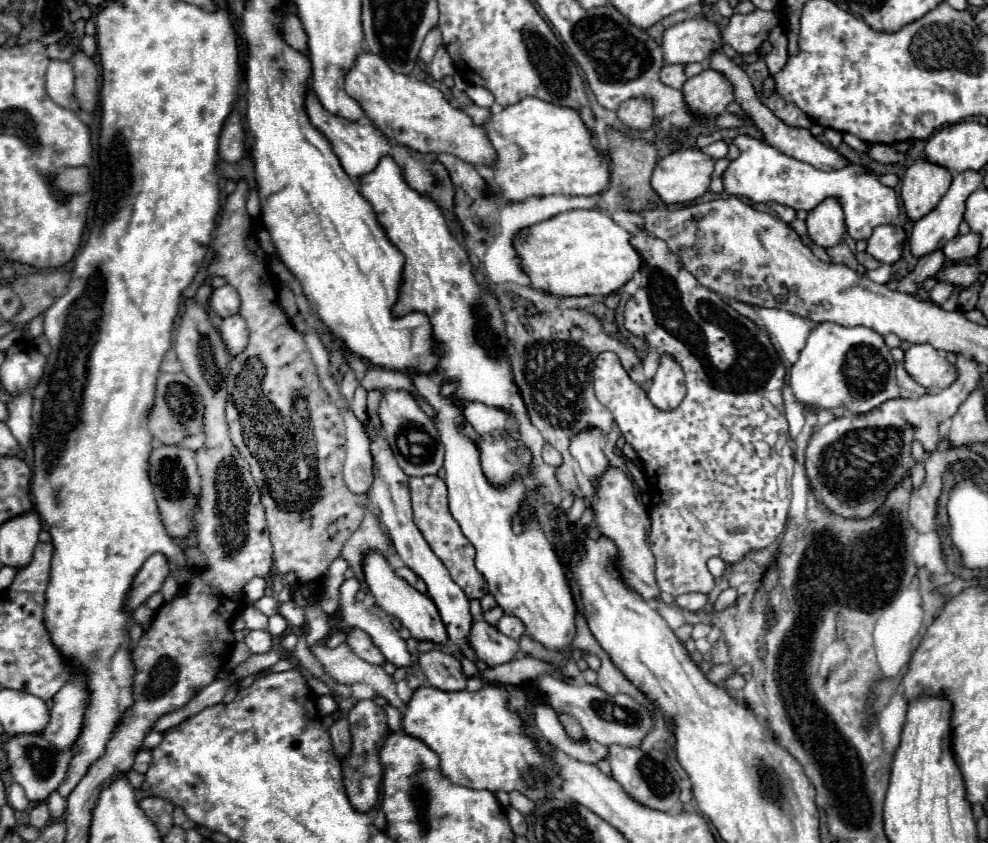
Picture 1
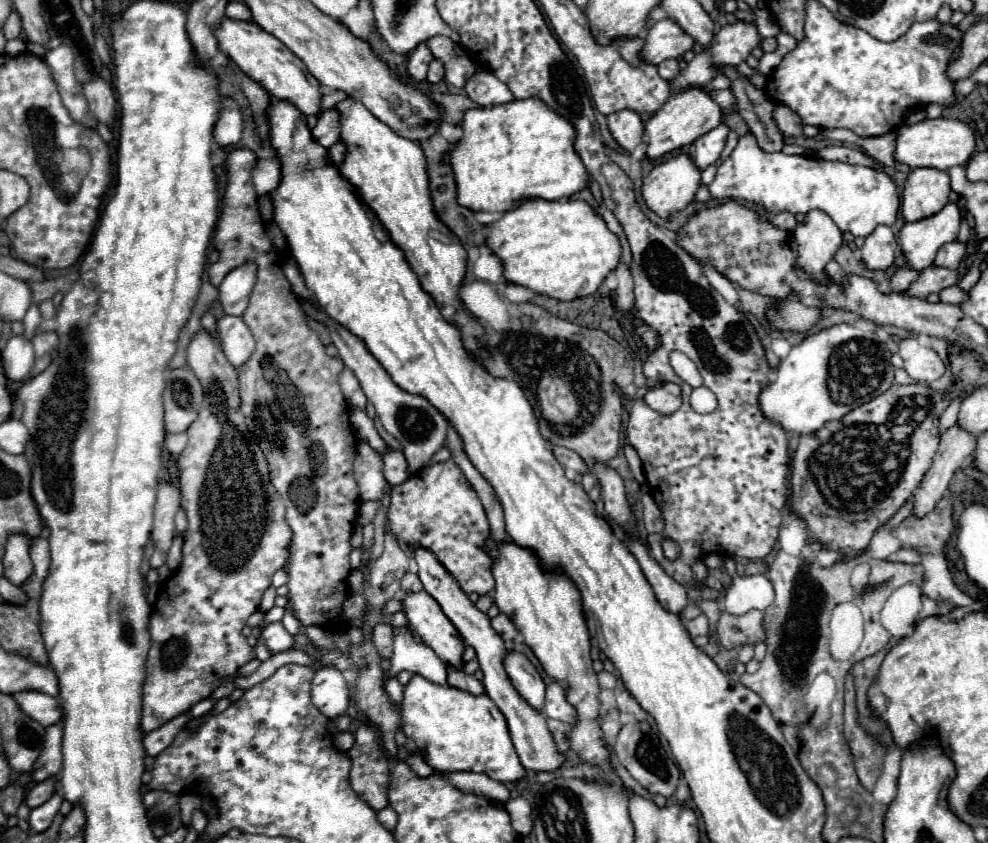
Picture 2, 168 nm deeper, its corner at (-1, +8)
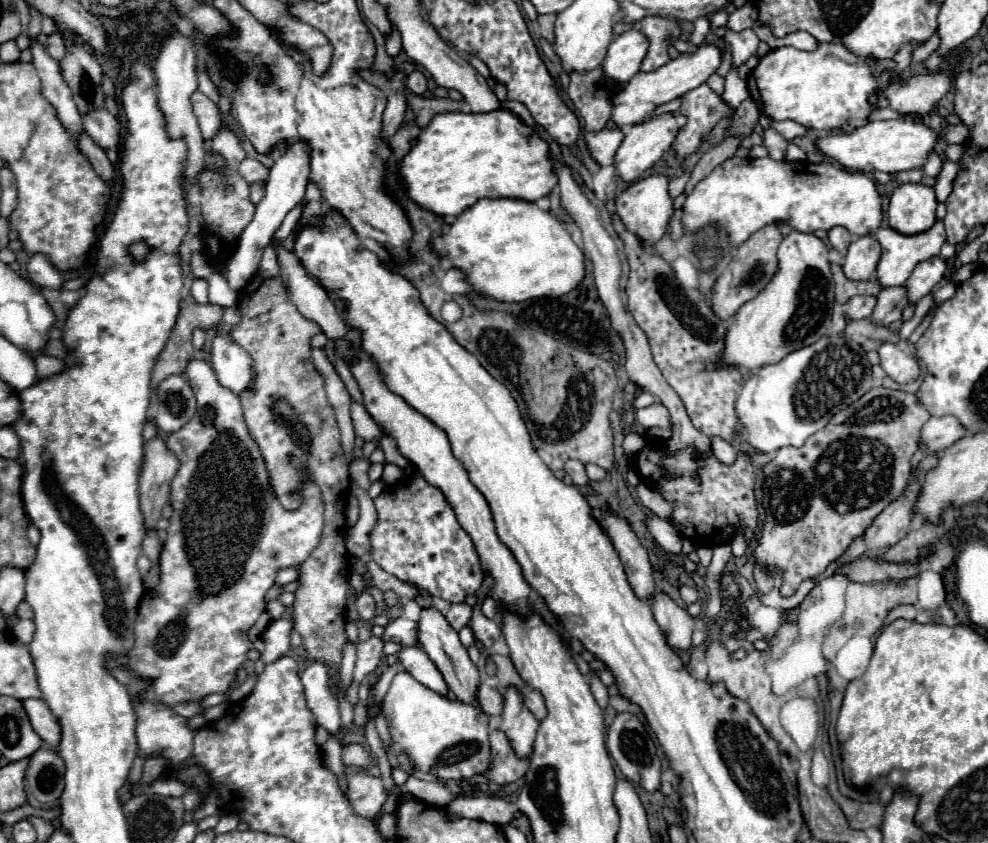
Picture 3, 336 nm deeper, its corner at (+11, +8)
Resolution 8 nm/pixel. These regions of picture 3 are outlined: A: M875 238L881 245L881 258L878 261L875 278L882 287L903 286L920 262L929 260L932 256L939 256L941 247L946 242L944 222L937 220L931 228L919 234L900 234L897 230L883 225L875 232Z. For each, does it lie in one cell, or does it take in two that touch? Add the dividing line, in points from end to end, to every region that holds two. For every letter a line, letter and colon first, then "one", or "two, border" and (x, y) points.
A: one

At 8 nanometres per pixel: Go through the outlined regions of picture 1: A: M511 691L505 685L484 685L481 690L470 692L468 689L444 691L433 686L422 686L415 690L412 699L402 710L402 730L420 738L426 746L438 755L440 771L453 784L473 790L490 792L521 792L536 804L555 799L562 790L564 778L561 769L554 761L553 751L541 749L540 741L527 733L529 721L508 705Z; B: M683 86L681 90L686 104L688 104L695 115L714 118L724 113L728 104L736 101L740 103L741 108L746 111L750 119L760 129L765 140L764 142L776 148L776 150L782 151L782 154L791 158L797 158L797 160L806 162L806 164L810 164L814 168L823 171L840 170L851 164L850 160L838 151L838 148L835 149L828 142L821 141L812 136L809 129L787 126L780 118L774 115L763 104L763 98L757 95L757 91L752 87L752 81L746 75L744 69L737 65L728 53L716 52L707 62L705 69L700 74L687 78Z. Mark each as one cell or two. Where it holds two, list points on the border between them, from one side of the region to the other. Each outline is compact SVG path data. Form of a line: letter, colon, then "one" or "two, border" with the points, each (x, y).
A: one
B: two, border (706, 66), (721, 71), (727, 77), (733, 87), (735, 100)

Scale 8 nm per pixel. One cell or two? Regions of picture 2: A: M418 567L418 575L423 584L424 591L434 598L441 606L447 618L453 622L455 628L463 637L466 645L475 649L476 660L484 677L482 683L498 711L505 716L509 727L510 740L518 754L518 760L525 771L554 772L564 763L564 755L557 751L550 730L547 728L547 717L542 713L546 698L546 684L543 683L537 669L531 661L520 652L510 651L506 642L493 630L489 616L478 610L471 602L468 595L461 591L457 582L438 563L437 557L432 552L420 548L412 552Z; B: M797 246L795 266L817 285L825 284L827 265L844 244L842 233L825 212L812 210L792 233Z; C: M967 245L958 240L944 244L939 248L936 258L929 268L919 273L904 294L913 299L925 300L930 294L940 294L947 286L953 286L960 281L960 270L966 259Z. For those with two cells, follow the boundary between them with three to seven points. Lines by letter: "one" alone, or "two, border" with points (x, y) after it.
A: two, border (509, 650), (503, 658), (506, 674), (520, 697), (530, 707), (540, 712)
B: one
C: two, border (932, 266), (936, 265), (949, 269), (957, 268), (959, 270)

